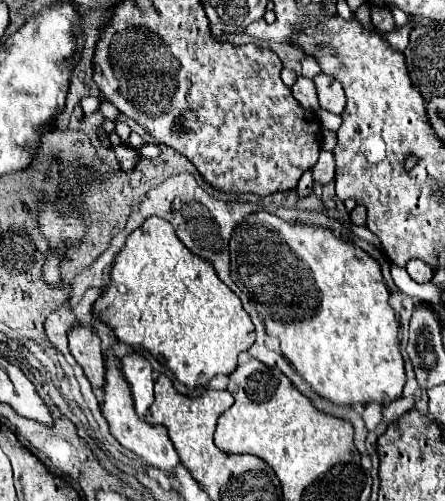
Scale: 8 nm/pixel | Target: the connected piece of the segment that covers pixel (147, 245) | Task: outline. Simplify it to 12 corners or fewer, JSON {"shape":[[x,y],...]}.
{"shape":[[173,225],[127,237],[93,317],[187,389],[255,343]]}

